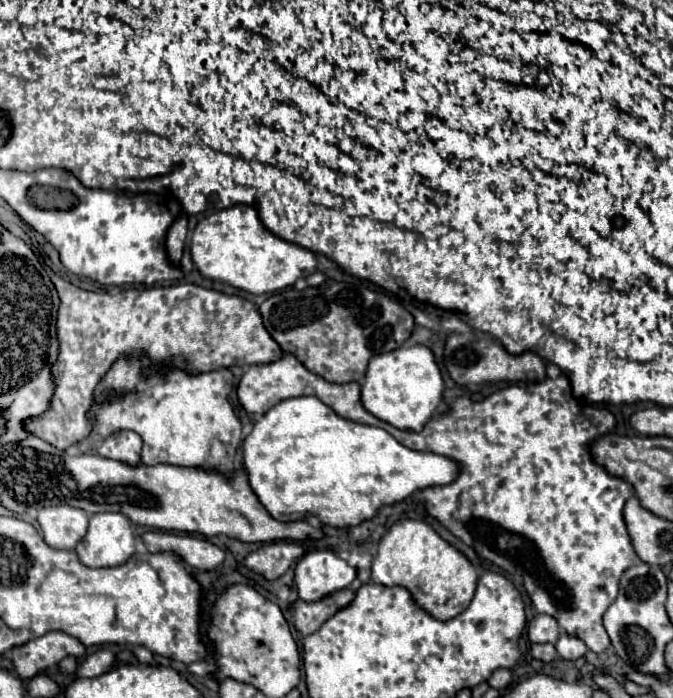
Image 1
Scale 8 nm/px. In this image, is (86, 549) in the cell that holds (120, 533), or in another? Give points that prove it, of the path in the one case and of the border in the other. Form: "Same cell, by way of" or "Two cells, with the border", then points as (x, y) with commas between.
Same cell, by way of (103, 542)

